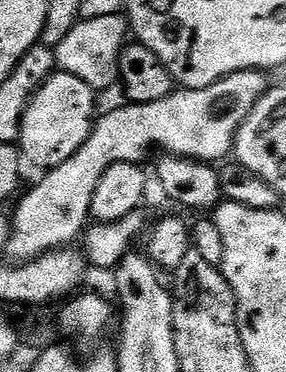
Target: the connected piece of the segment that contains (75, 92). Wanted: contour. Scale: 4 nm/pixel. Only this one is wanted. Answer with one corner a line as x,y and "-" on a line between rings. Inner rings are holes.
60,71
52,73
31,97
21,119
21,135
17,144
24,162
28,166
36,165
39,171
46,171
65,163
69,155
77,155
97,120
95,99
97,93
84,80

